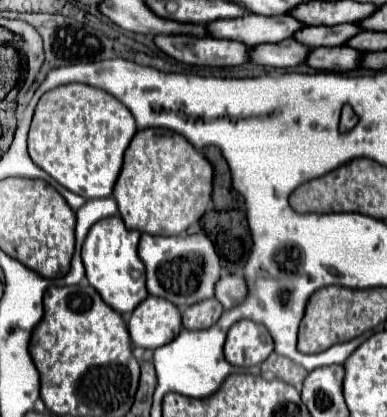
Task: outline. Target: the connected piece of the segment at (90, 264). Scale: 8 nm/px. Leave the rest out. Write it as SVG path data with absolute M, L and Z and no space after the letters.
M120 215L102 219L92 225L82 247L82 261L86 267L86 279L102 295L102 299L118 313L132 313L146 297L146 269L138 257L140 233L126 229Z

